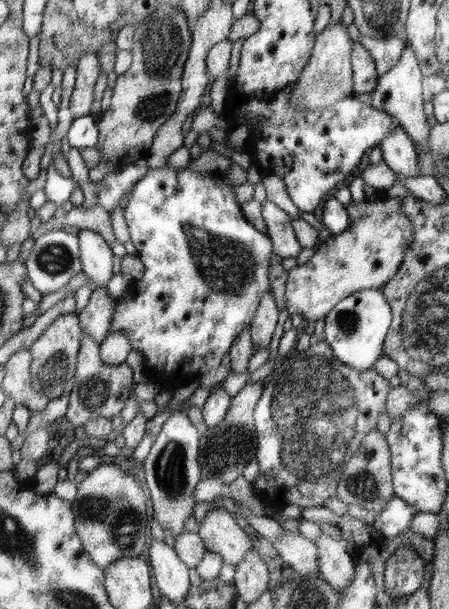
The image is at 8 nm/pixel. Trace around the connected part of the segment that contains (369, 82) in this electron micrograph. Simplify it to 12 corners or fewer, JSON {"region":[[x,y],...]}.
{"region":[[354,44],[351,59],[354,94],[368,97],[378,87],[370,51]]}

